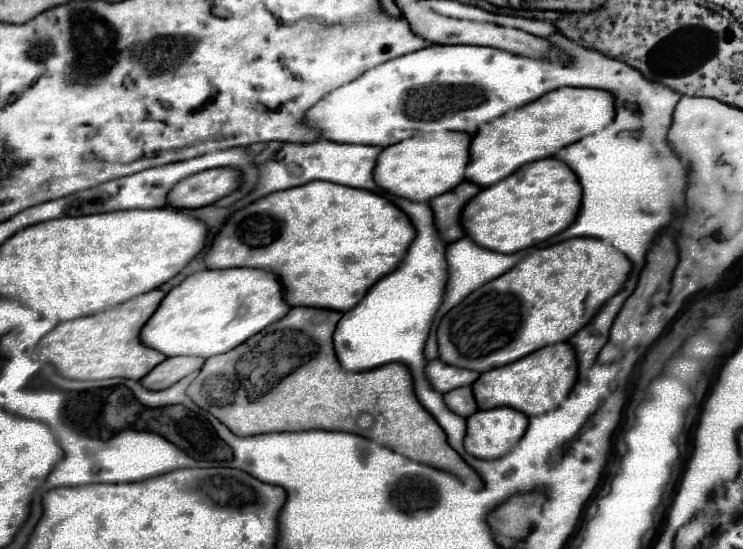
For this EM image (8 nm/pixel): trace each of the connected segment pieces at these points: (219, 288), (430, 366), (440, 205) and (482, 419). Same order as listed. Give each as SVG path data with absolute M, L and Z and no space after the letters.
M228 268L228 270L202 270L190 274L182 284L172 288L154 312L154 316L142 328L142 342L166 356L202 356L210 358L230 348L236 348L250 336L262 332L262 328L282 320L290 312L286 300L282 300L282 284L272 272L258 268Z
M432 360L426 364L426 378L442 394L460 386L470 386L474 384L474 380L478 380L478 376L480 376L478 372L470 372L466 368L454 368L450 364L444 364L442 360Z
M466 180L458 188L430 200L430 208L434 212L434 224L444 242L450 244L466 236L466 232L460 226L460 214L462 214L462 208L466 206L466 200L470 200L470 196L476 196L478 192L480 192L480 186Z
M492 408L492 410L478 410L476 414L468 416L468 434L464 438L464 446L472 456L482 460L500 458L518 444L528 428L528 416L522 412L514 412L514 408Z

